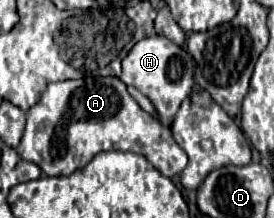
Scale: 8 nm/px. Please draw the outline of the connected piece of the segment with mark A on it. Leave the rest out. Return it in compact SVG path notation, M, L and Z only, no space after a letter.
M114 76L48 84L40 102L28 110L26 130L16 148L20 158L34 162L48 176L68 176L104 150L132 150L142 154L168 178L180 174L188 164L188 156L174 142L170 128L144 112L128 94L126 84Z

